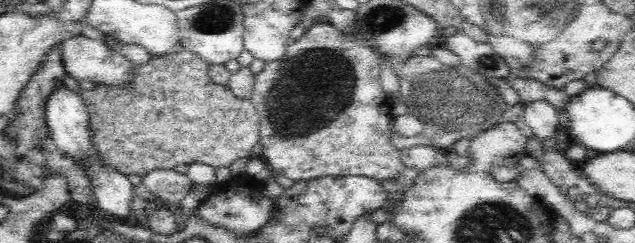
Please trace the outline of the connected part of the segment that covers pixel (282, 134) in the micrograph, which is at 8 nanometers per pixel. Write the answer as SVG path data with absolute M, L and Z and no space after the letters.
M317 20L308 29L305 30L301 38L291 41L285 50L283 58L272 63L267 63L258 75L254 75L254 86L250 101L255 105L257 118L259 119L259 142L262 144L262 152L259 157L265 160L266 164L273 170L275 175L282 174L293 181L308 181L314 178L331 175L334 177L367 177L379 181L395 180L406 166L401 158L400 150L391 144L391 138L394 136L391 128L393 116L390 114L390 102L383 91L380 81L380 56L377 51L373 51L367 45L361 45L357 41L344 35L333 25L324 20Z

